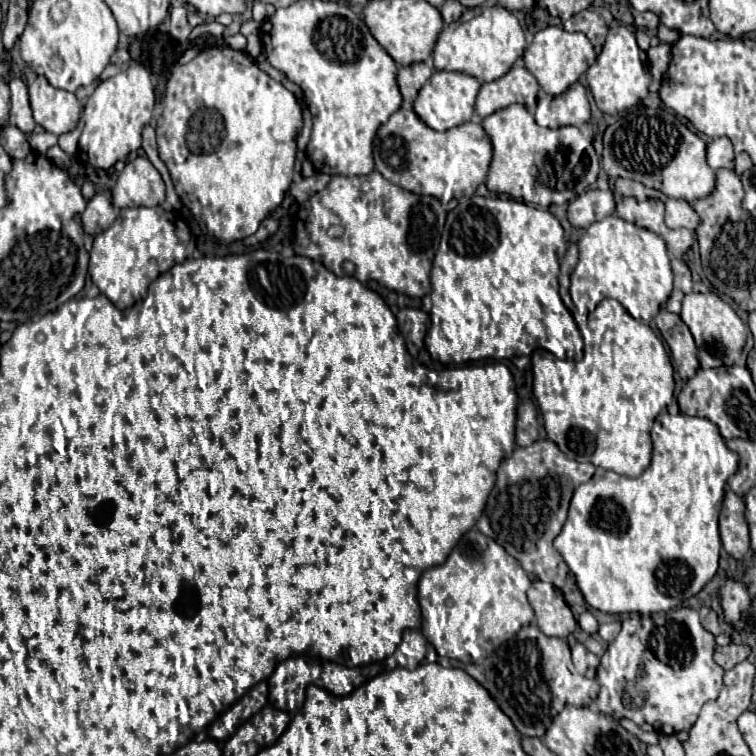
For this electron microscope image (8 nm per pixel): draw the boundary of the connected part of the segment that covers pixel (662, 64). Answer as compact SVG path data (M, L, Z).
M660 44L656 47L648 49L648 61L650 61L650 73L656 81L660 81L660 77L664 75L664 71L668 69L670 63L671 45Z

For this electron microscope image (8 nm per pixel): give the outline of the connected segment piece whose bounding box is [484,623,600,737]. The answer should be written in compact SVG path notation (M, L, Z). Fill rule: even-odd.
M534 623L524 625L512 639L498 647L484 661L484 673L486 689L492 699L512 719L514 727L528 737L542 737L552 717L560 713L566 703L576 707L590 705L600 691L594 679L576 673L566 641L544 635Z

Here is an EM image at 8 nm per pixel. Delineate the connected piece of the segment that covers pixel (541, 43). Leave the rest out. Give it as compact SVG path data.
M546 27L534 35L532 45L522 55L526 69L536 77L538 85L550 93L560 95L564 93L572 83L578 81L578 77L594 63L596 53L592 43L588 43L586 35L580 33L568 33L562 27Z

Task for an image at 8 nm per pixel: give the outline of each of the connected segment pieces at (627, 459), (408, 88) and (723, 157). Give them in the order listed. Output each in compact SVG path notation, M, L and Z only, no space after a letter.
M604 299L588 315L588 327L594 333L596 353L584 355L582 361L560 361L546 349L532 353L533 396L542 413L548 439L552 439L566 457L588 461L626 477L638 477L650 465L652 423L674 397L674 369L656 333L636 321L616 299Z
M420 61L420 63L412 63L408 67L400 67L398 69L398 85L400 85L400 93L404 97L402 107L404 109L412 109L412 103L416 99L416 93L420 91L420 87L430 79L432 69Z
M716 137L708 143L708 165L712 169L734 169L734 149L728 137Z

